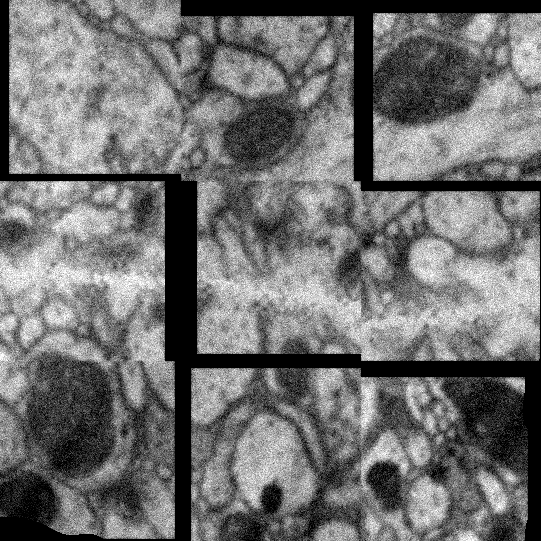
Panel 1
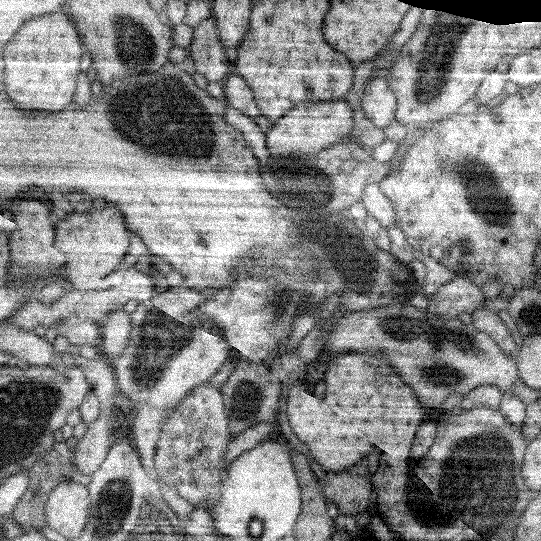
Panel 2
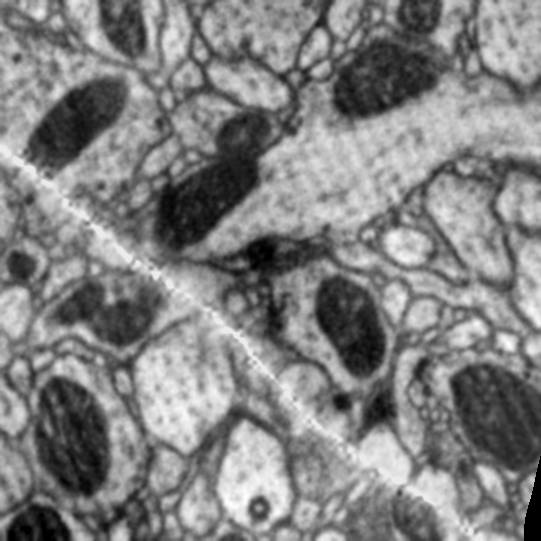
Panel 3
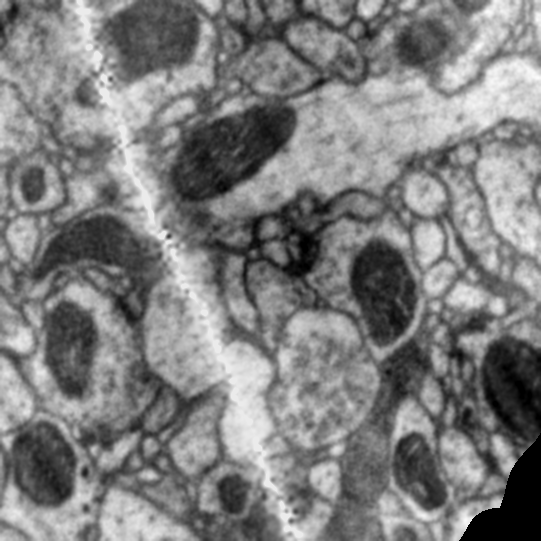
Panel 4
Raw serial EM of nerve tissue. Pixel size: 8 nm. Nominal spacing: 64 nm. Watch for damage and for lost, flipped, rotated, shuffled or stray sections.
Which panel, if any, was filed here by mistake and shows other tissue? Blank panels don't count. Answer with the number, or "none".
none

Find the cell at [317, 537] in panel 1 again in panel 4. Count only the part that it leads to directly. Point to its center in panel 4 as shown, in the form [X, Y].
[326, 477]

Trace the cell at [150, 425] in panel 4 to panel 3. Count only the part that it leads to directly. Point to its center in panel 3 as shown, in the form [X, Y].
[167, 468]

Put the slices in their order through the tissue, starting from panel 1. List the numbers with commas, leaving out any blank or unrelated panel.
1, 2, 3, 4

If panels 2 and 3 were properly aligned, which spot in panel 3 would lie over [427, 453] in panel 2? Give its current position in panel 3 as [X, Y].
[127, 409]

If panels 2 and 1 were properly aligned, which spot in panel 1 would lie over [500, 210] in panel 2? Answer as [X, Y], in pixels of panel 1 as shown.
[71, 120]

